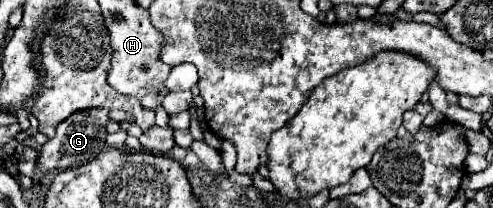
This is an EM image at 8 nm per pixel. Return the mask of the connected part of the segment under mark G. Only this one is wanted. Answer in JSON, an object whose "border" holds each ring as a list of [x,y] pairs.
{"border":[[[84,110],[84,114],[72,114],[72,118],[68,118],[68,122],[62,122],[56,130],[56,136],[50,138],[40,148],[36,168],[34,168],[34,176],[32,176],[34,186],[40,184],[46,170],[66,170],[66,168],[80,166],[80,164],[96,158],[96,154],[106,144],[106,134],[108,134],[106,122],[108,122],[108,110]]]}

